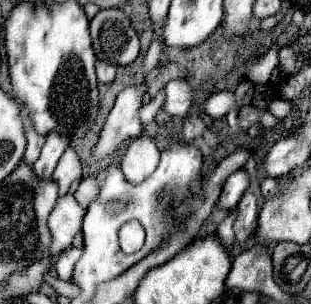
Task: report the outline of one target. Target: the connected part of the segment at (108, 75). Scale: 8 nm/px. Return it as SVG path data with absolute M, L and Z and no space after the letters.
M96 61L96 77L98 77L100 85L112 83L114 75L116 75L116 65L110 65L110 63L104 63L104 61Z

